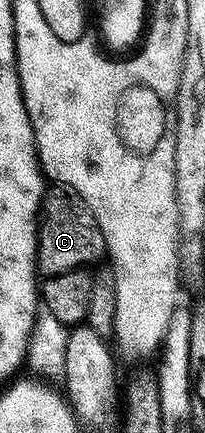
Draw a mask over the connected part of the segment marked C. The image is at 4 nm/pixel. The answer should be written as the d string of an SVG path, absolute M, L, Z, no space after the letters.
M52 184L46 190L41 210L38 272L52 277L65 271L84 268L88 264L89 255L97 249L91 241L96 241L97 247L98 244L103 245L105 241L105 235L101 235L101 227L95 222L95 216L82 200L76 199L74 189L67 185Z

